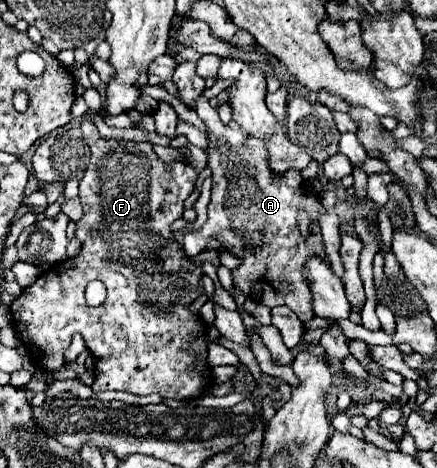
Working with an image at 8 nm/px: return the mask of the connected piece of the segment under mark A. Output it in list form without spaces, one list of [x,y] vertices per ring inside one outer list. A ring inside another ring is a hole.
[[[201,95],[199,99],[195,99],[195,111],[209,129],[207,165],[213,169],[213,189],[207,223],[203,225],[203,229],[189,231],[185,235],[183,248],[186,254],[193,257],[202,252],[211,237],[223,241],[225,247],[229,247],[231,253],[243,261],[241,267],[233,269],[233,281],[237,289],[253,295],[255,301],[271,309],[277,305],[287,305],[303,323],[311,321],[311,293],[303,277],[303,265],[313,255],[327,259],[317,225],[321,211],[317,195],[313,195],[311,187],[295,169],[287,171],[281,181],[275,181],[275,173],[267,167],[265,143],[261,139],[245,135],[239,127],[223,125],[217,109],[209,105],[207,97]],[[297,211],[307,211],[315,219],[313,235],[307,239],[297,227]],[[255,283],[267,283],[263,287],[263,295],[259,293]]]

